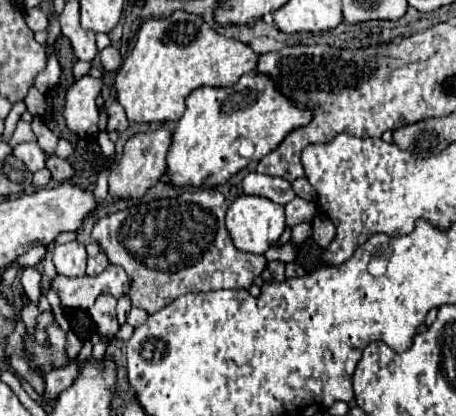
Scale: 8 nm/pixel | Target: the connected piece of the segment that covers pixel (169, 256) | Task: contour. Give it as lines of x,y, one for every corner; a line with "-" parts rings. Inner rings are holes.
187,188
177,198
161,198
157,200
161,206
151,204
137,204
127,210
115,212
111,216
101,218
91,236
99,242
103,252
107,254
109,262
115,266
121,266
129,276
129,296
135,308
145,310
147,314
155,314
169,302
173,302
177,296
187,292
209,292
209,290
221,290
221,288
249,288
255,280
255,276
261,276
261,272
267,268
265,256
257,254
243,254
239,252
231,236
225,228
225,196
217,188

